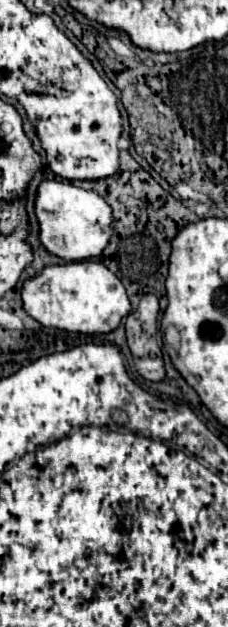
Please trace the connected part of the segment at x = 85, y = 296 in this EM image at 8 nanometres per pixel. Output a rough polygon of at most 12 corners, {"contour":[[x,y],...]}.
{"contour":[[98,261],[44,267],[24,311],[44,327],[108,333],[130,313]]}

